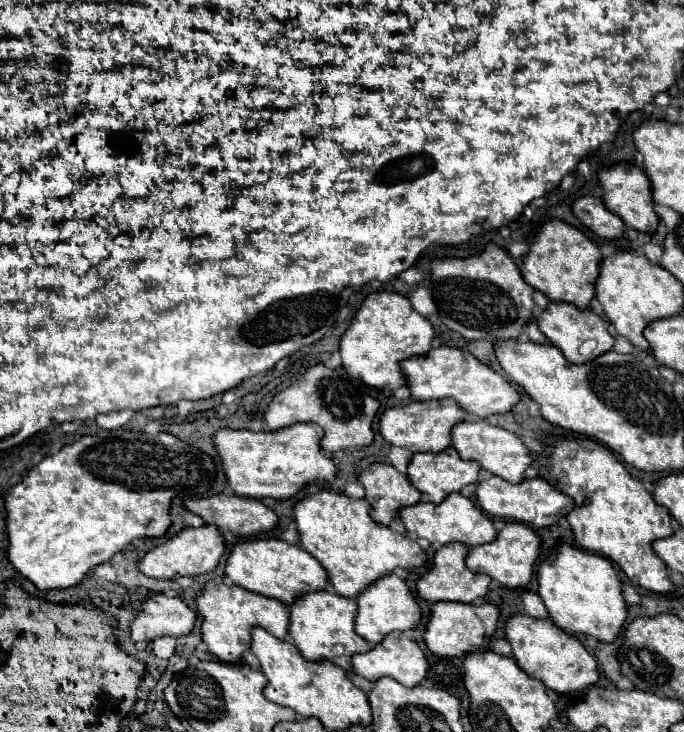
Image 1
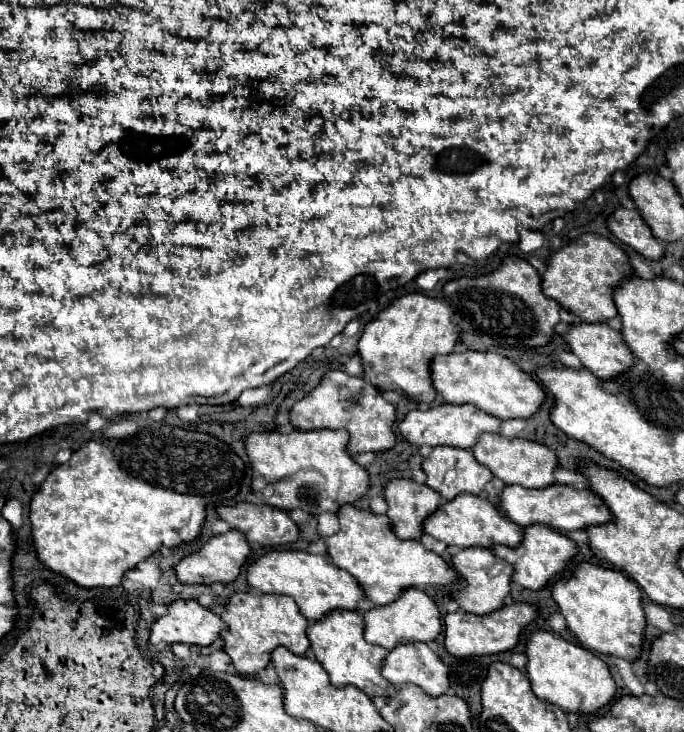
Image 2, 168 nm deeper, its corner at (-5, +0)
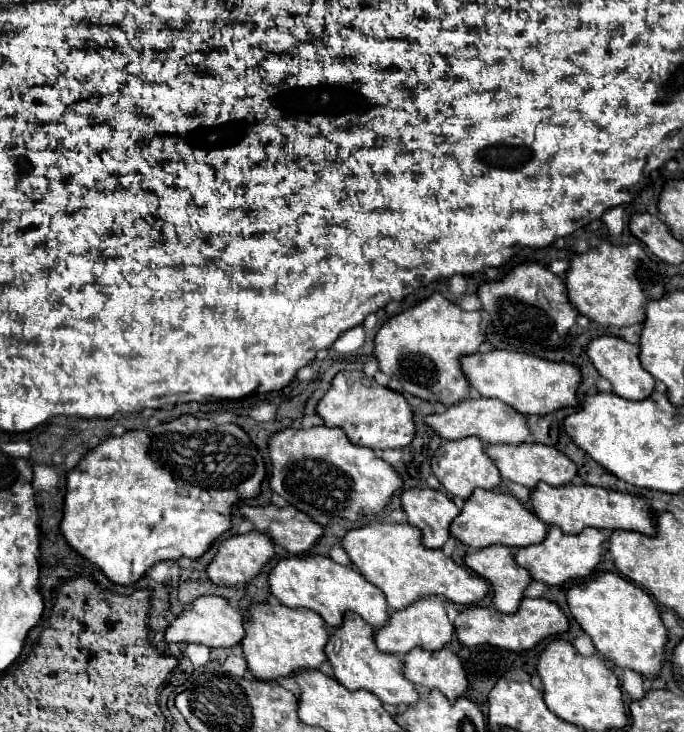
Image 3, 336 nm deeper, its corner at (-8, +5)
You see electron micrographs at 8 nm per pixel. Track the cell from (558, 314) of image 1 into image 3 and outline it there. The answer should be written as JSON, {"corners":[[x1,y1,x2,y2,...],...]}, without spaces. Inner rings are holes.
{"corners":[[600,335,588,343,588,357,594,363,596,371,612,383,612,391,624,399,646,399,654,391,654,379,644,371,638,359,638,345,632,345,614,335]]}

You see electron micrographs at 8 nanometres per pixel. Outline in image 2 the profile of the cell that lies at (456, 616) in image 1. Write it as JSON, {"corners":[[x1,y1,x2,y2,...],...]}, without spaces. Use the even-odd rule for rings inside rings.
{"corners":[[509,602,501,610,489,616,477,616,469,612,451,612,445,616,445,648,453,656,483,656,513,650,527,624,537,618,537,608,527,602]]}

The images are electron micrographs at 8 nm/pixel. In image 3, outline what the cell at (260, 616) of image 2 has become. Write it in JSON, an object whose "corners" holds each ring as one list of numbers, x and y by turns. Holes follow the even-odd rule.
{"corners":[[252,603,244,617,246,637,242,639,244,657,250,673,256,679,278,679,292,675,300,667,318,669,326,661,324,647,328,641,328,627,324,619,310,609,288,609,282,603]]}

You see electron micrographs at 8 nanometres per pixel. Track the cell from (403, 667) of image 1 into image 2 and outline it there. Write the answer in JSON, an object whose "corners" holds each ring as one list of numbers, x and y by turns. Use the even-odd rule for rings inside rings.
{"corners":[[399,644,397,648,393,648,385,658,383,676,393,686,415,684,415,686,423,688,429,696,441,696,449,688,449,668,427,644]]}

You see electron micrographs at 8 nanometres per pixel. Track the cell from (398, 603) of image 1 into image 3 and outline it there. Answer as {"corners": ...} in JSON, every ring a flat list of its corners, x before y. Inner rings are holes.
{"corners":[[430,595,428,599,418,599,416,603,412,603,412,607,406,607,404,611,392,611,388,617,388,623,376,629,374,639,380,651,406,655,414,647,420,647,426,651,440,649,452,639,452,633,454,633,454,625,448,621,442,599]]}

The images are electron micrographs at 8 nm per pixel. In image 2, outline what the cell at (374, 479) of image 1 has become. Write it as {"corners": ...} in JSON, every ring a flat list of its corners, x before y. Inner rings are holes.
{"corners":[[403,478,385,486,385,500,389,504,387,516,393,520,393,530,401,540,419,540,423,522,441,506,439,492]]}

